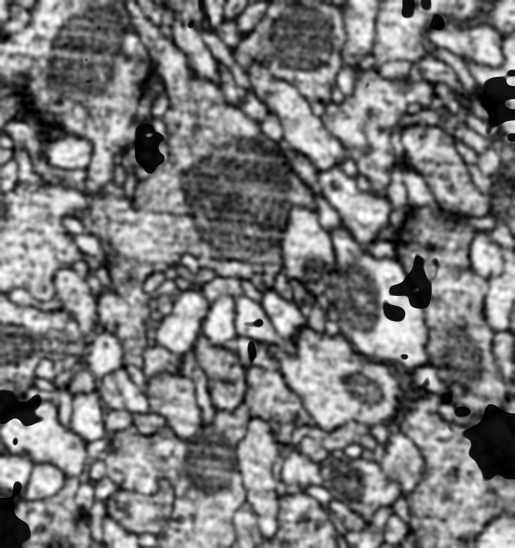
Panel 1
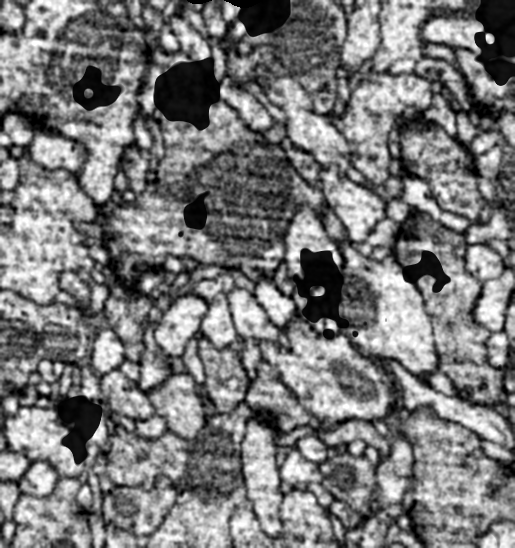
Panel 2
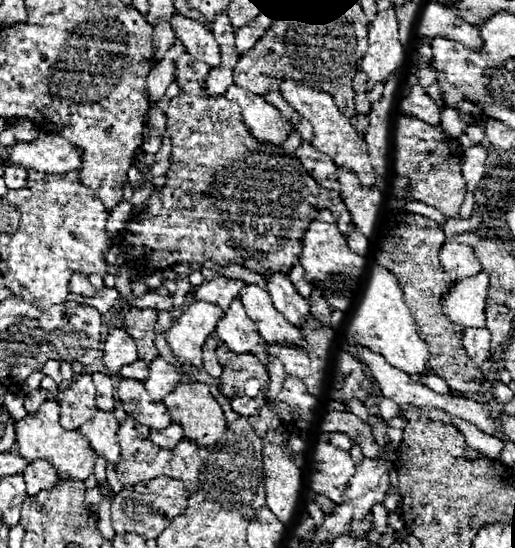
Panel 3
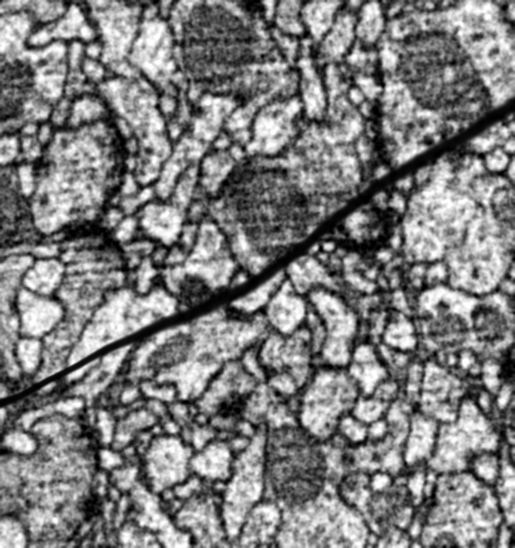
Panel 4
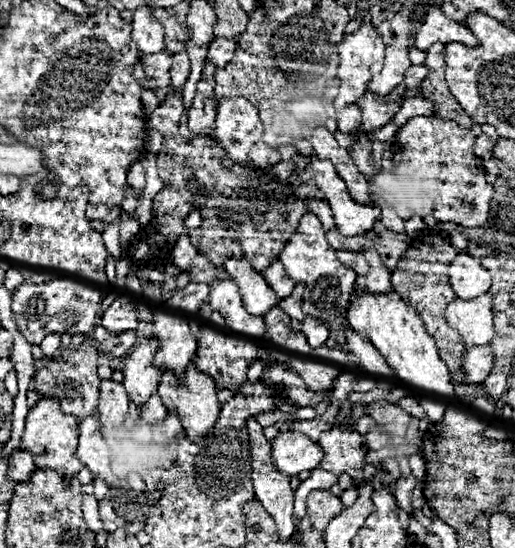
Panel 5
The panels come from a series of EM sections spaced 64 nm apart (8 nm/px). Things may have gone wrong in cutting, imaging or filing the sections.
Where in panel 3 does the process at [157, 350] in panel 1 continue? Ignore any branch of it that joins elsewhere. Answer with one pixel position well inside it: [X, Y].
[164, 376]

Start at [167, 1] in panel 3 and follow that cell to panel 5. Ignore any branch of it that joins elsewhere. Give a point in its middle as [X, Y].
[146, 31]

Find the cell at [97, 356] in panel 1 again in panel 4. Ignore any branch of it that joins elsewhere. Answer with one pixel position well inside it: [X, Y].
[399, 333]

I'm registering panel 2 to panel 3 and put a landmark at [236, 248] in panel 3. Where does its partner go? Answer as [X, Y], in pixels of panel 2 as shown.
[224, 244]

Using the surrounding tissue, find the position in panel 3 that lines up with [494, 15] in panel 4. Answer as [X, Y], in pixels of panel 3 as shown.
[33, 5]

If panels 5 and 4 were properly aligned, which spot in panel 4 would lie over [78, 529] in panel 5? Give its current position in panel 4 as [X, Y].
[435, 528]

